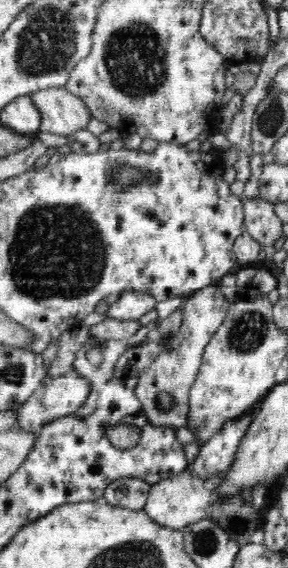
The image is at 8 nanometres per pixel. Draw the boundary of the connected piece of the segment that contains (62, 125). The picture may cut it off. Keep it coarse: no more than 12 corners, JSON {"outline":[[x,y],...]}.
{"outline":[[65,87],[29,97],[40,111],[39,130],[67,137],[93,117]]}

